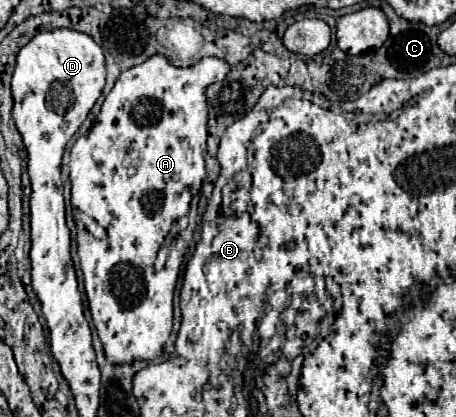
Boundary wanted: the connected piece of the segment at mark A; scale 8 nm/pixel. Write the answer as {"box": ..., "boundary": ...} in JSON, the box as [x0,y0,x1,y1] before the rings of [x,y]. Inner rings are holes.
{"box":[70,54,228,364],"boundary":[[[156,54],[144,64],[120,74],[88,134],[80,136],[70,150],[72,206],[94,218],[106,230],[102,240],[94,240],[81,222],[76,225],[78,258],[88,308],[110,364],[156,360],[162,356],[164,344],[172,334],[174,288],[182,258],[192,240],[192,230],[196,228],[200,188],[206,180],[204,152],[208,138],[208,106],[204,90],[212,82],[224,80],[228,72],[228,62],[220,58],[202,58],[190,68],[176,68],[164,56]],[[180,218],[188,218],[188,228],[178,232],[174,242],[168,244],[168,234]]]}

